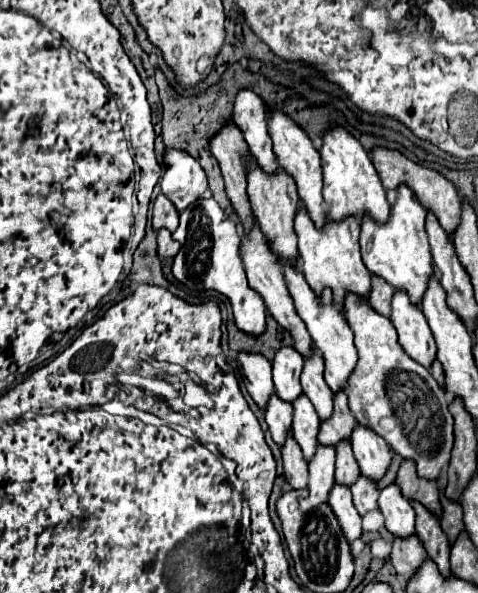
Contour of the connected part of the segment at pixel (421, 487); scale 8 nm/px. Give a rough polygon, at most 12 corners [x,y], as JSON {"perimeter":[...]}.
{"perimeter":[[403,461],[395,483],[403,497],[425,505],[437,519],[443,507],[437,483],[419,479]]}

